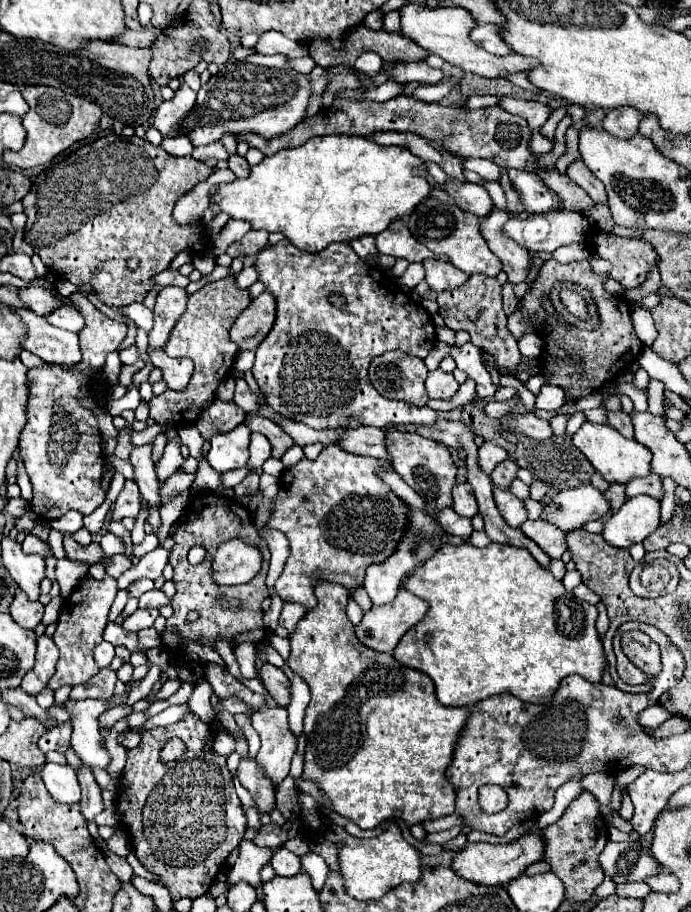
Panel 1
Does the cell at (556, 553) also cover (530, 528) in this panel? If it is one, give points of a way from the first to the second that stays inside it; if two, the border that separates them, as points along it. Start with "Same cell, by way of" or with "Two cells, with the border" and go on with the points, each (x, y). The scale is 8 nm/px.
Same cell, by way of (544, 541)

